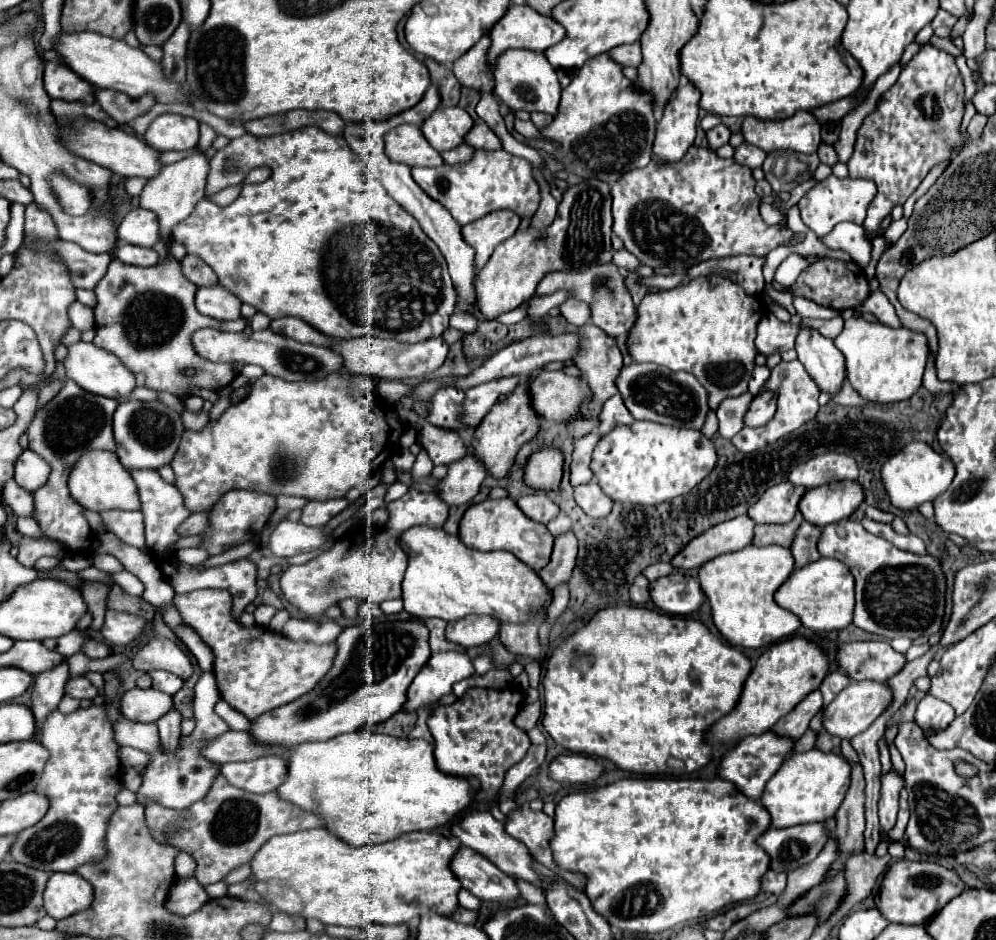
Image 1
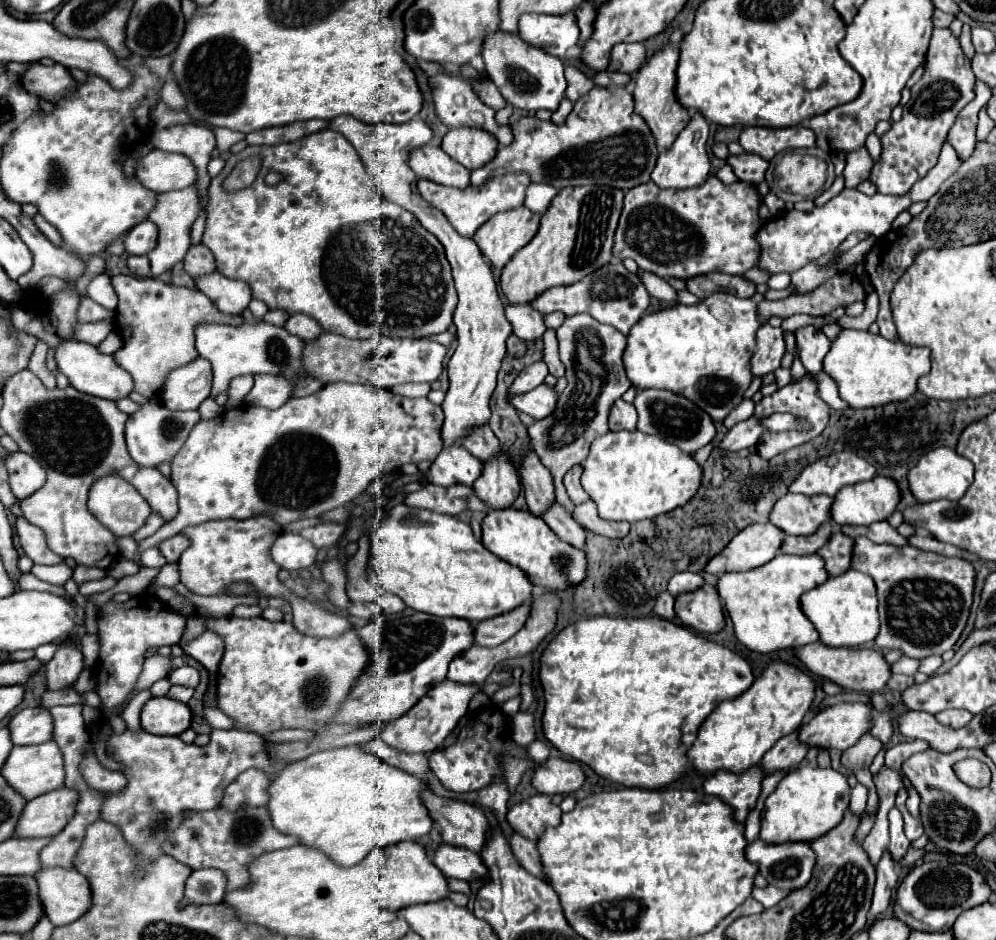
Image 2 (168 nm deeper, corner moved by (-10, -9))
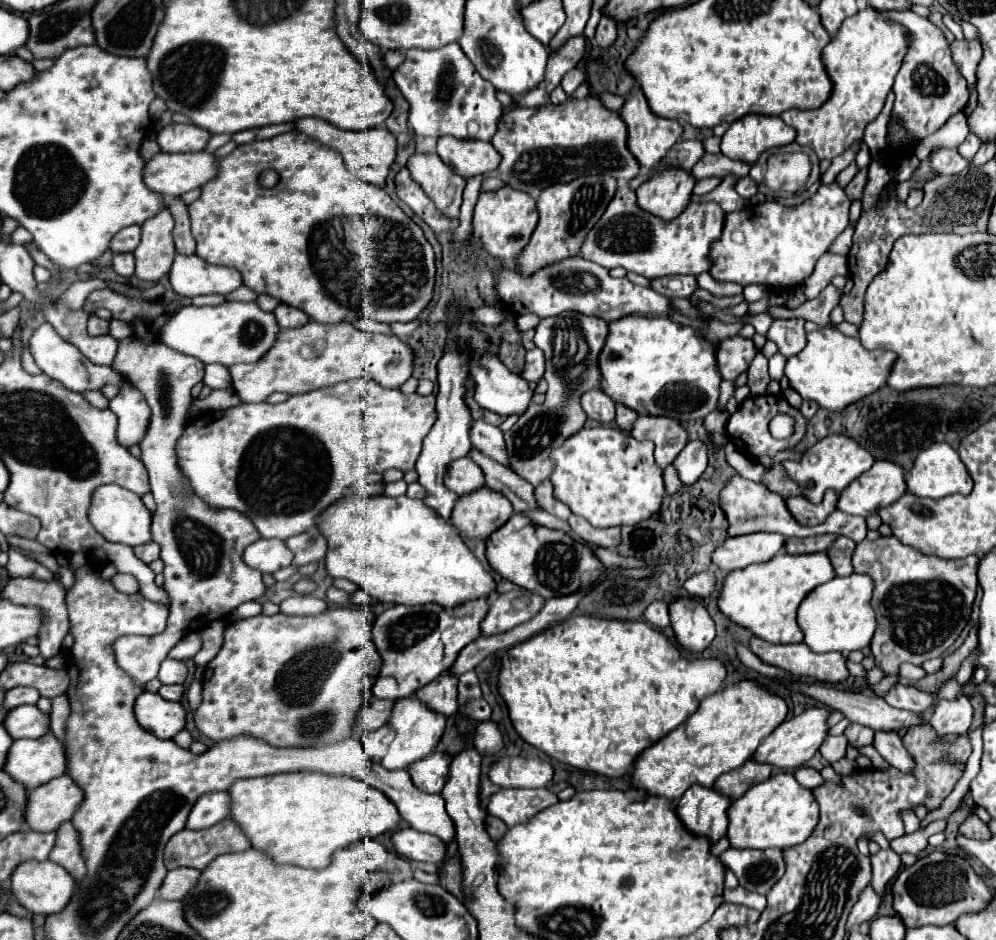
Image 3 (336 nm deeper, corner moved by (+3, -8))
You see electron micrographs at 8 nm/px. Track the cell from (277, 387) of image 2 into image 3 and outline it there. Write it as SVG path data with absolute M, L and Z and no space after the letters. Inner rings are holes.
M309 321L297 329L281 329L275 345L261 361L231 365L229 373L243 403L263 403L275 391L297 395L361 377L369 377L385 389L399 389L413 375L415 357L413 347L395 335L367 333L349 323L323 325Z

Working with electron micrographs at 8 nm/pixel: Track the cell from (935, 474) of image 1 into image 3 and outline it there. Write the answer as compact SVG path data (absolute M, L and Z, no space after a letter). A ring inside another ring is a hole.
M935 443L935 445L927 447L923 453L919 453L919 457L915 459L915 465L911 467L909 477L907 477L907 491L917 497L941 499L951 493L967 495L971 491L971 487L973 487L973 481L965 469L965 465L961 463L957 451L951 449L947 443Z

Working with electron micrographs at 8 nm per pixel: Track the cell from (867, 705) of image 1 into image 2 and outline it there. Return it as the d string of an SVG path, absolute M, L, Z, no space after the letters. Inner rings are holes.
M836 704L816 712L798 730L798 740L810 748L846 750L854 746L870 726L870 704Z

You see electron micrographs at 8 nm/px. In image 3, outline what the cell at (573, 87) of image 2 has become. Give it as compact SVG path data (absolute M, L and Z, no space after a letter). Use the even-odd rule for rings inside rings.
M571 69L569 73L563 75L563 81L561 81L561 87L565 89L567 95L573 95L573 91L585 81L585 75L581 69Z

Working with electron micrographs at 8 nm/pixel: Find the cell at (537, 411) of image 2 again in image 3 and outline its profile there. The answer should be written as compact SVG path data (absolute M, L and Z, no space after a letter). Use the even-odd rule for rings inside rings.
M485 353L477 359L473 359L471 363L471 375L475 379L475 401L483 407L489 409L497 415L523 415L531 403L533 391L529 389L527 381L523 381L523 377L519 377L517 373L511 373L495 355Z

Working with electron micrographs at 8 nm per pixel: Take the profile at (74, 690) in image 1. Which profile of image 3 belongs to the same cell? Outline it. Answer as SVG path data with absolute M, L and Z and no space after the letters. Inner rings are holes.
M15 687L5 695L5 707L13 709L19 705L35 705L39 701L39 691L31 687Z

